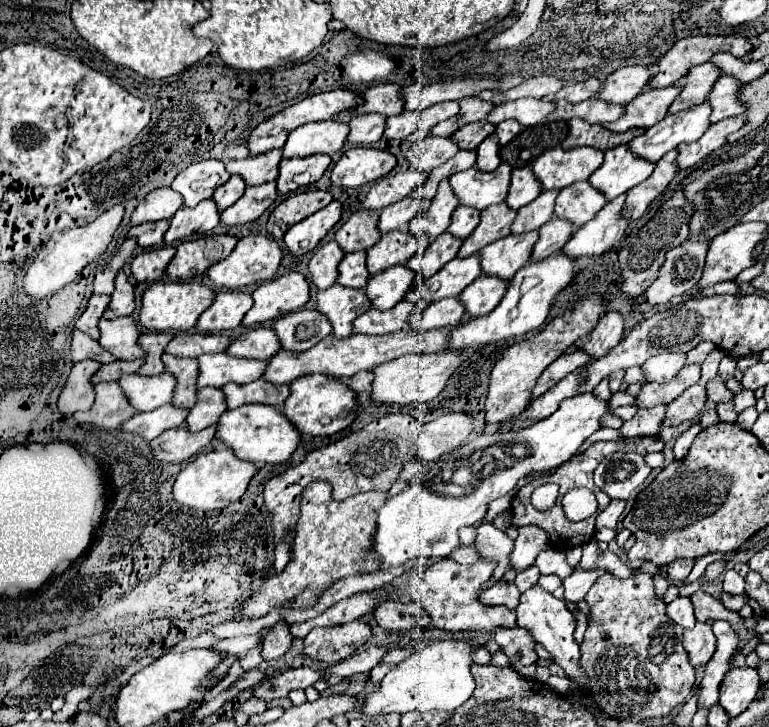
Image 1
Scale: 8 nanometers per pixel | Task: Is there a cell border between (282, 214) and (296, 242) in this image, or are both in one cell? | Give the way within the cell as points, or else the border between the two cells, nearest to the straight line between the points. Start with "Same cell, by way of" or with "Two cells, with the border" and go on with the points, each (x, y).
Two cells, with the border (283, 239), (285, 233), (293, 225), (324, 209), (334, 200)

